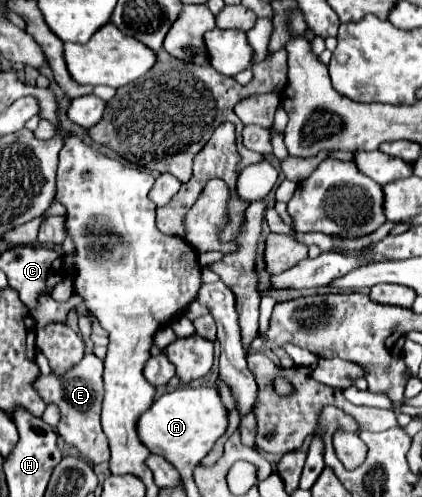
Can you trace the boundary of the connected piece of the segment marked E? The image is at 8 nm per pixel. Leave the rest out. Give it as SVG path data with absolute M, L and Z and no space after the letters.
M93 353L85 355L81 363L77 363L65 377L41 375L37 379L37 391L41 393L45 403L57 403L61 407L61 421L57 425L57 433L71 445L81 451L81 457L93 465L103 465L109 461L109 445L107 437L101 429L101 397L103 397L103 361Z

